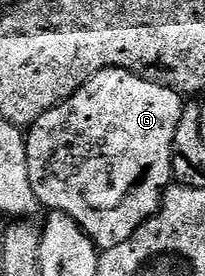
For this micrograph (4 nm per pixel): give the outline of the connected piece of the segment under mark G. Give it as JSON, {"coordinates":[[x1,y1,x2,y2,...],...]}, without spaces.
{"coordinates":[[100,70,93,74,75,91,67,100,63,100,55,108,45,110,39,120,28,127,25,134,25,151,27,152,27,176,31,180,31,192,35,192,38,203,46,206,46,211,66,214,83,228,83,232,97,246,98,251,115,248,115,244,123,244,123,240,131,240,136,232,148,218,153,217,161,209,161,198,166,188,173,182,173,141,175,140,175,127,179,125,179,116,183,105,182,95,176,90,167,88,158,82,132,74,129,70]]}

